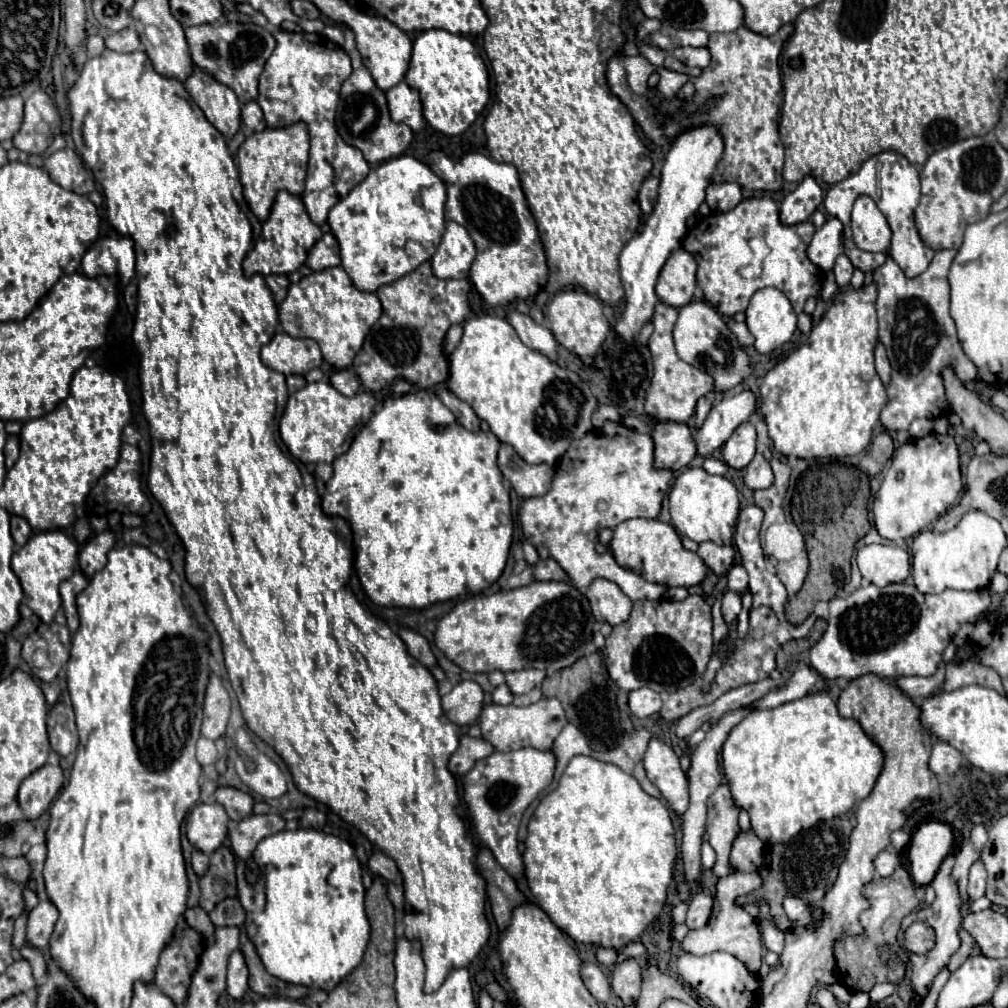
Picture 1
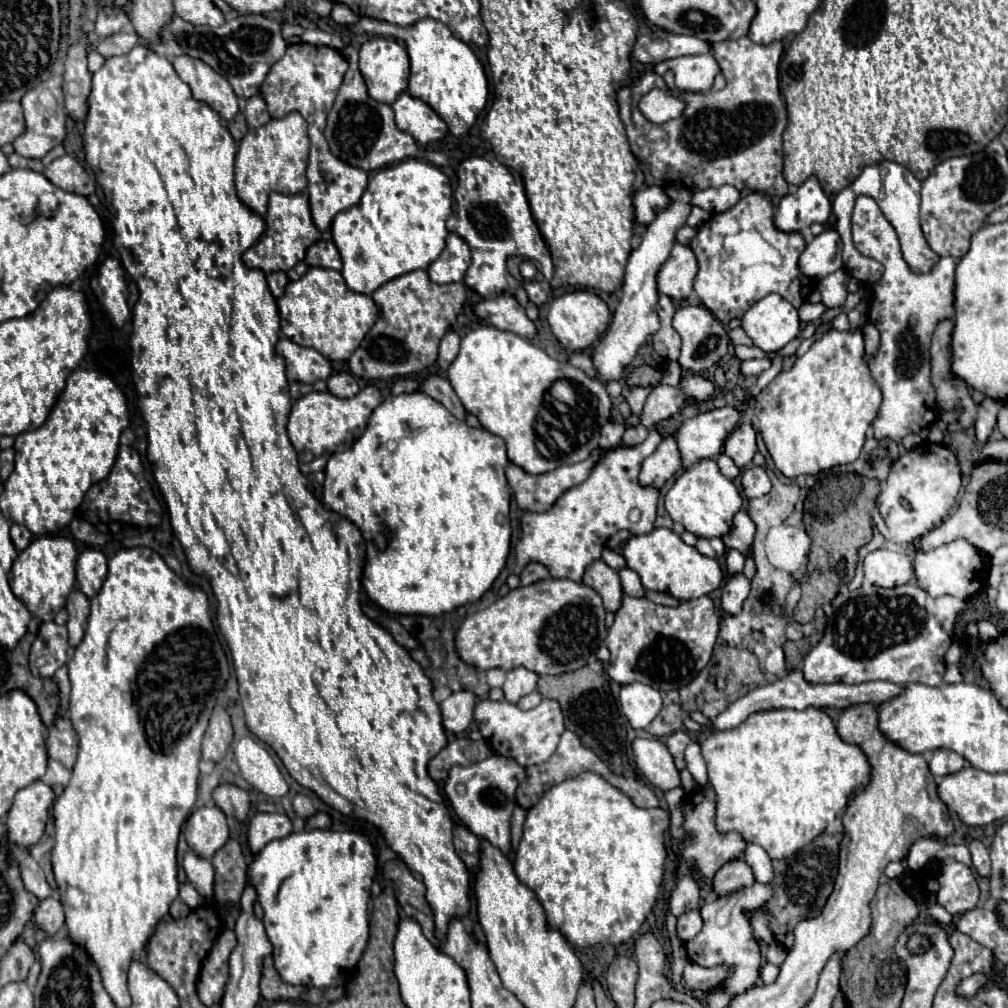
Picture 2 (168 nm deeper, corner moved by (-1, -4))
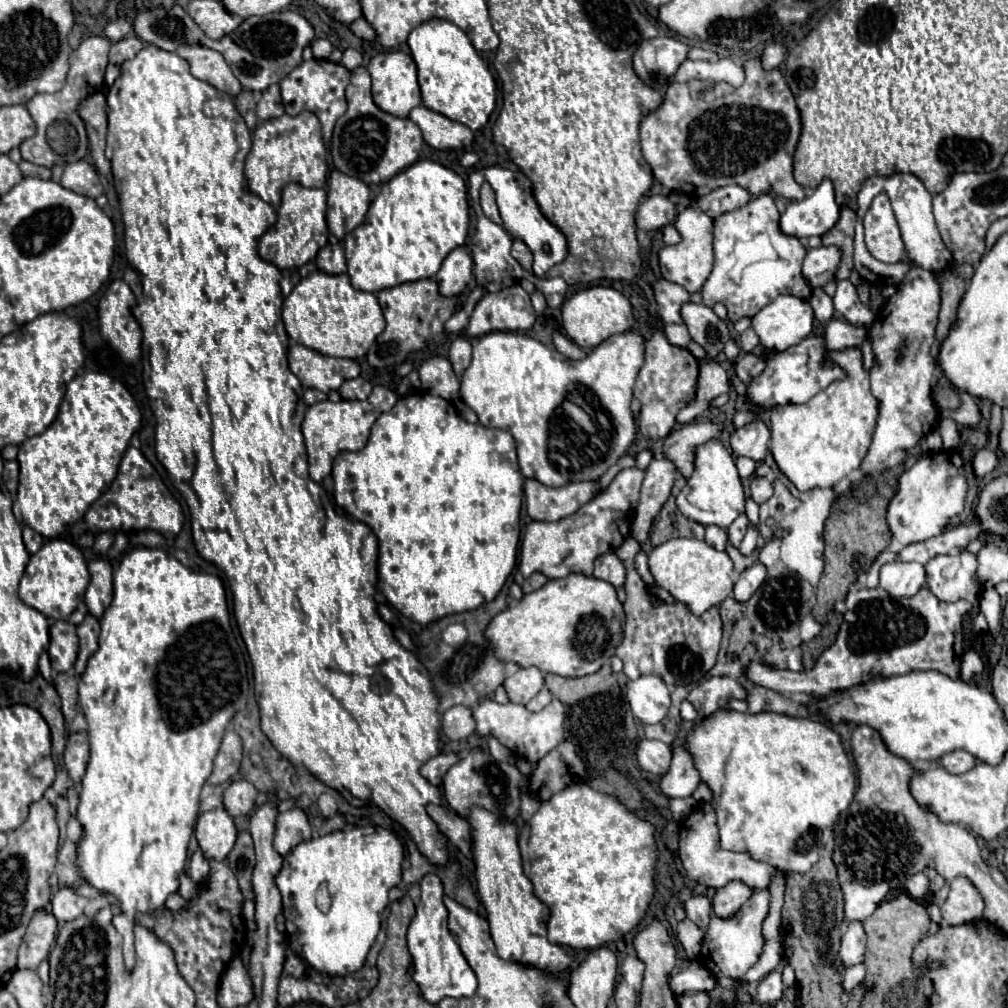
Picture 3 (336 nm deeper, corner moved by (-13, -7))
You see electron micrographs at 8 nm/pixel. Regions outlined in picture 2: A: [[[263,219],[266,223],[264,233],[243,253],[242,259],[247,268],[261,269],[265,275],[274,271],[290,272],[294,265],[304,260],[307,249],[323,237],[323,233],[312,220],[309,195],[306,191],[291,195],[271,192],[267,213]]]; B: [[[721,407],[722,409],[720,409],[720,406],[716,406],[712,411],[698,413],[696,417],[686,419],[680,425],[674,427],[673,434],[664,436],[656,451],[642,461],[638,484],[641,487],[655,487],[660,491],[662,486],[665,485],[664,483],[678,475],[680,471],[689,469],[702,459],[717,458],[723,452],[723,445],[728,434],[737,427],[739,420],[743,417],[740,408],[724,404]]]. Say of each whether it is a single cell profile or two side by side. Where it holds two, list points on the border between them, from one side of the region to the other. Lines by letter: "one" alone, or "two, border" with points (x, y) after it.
A: one
B: two, border (673, 433), (678, 451), (682, 469)

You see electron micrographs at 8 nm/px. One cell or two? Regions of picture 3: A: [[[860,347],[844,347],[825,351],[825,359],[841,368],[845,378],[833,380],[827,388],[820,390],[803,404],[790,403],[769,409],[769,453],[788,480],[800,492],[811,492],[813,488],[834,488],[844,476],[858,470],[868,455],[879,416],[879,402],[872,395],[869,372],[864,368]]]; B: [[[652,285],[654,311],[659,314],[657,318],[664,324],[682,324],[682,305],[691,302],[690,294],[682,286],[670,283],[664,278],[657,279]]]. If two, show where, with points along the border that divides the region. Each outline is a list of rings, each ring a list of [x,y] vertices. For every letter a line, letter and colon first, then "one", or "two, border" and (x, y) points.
A: one
B: one

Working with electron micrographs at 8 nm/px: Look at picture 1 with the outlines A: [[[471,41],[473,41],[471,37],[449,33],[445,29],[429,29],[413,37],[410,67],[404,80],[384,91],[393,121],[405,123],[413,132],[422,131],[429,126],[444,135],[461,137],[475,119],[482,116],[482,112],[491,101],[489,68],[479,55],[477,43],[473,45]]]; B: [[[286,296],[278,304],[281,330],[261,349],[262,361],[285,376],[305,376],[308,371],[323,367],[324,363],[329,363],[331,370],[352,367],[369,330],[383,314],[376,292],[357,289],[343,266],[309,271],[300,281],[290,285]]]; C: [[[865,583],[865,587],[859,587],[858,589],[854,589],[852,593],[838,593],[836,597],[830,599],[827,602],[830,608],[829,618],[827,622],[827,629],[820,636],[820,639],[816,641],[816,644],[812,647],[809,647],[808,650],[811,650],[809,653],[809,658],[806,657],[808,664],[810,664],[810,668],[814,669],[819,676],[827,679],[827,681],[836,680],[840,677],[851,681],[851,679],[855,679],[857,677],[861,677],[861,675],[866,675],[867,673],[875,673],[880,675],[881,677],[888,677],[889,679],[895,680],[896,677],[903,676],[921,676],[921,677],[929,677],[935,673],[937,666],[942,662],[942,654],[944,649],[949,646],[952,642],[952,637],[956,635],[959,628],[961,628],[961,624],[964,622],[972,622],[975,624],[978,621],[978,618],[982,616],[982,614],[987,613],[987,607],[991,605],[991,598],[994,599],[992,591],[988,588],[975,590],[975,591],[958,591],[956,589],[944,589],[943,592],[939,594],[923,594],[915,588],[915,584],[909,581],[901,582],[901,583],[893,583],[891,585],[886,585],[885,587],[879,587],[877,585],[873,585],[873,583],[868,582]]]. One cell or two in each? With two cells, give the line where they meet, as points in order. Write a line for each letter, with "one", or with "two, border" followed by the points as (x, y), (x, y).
A: two, border (403, 80), (418, 93), (422, 117), (427, 125)
B: two, border (280, 330), (285, 331), (291, 336), (312, 338), (318, 344), (321, 358), (324, 362)
C: one

